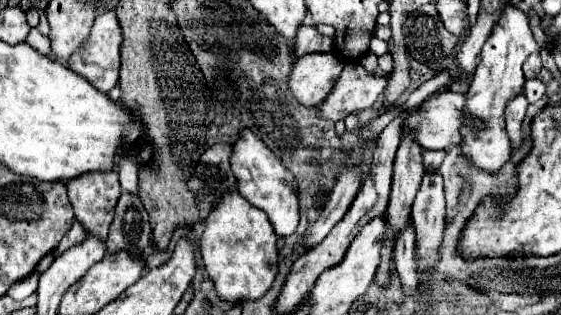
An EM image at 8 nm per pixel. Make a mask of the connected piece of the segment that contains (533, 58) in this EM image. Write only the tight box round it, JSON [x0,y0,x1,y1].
[524,51,542,79]

